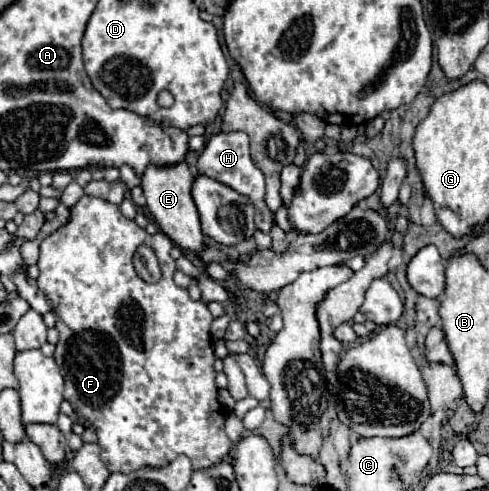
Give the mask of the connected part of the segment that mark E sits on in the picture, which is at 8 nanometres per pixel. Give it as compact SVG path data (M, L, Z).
M180 162L176 166L148 166L142 176L142 190L148 200L148 212L154 216L162 232L180 248L186 248L200 256L204 250L204 234L200 230L198 208L194 206L194 198L190 194L192 182L194 176L190 174L186 162Z

